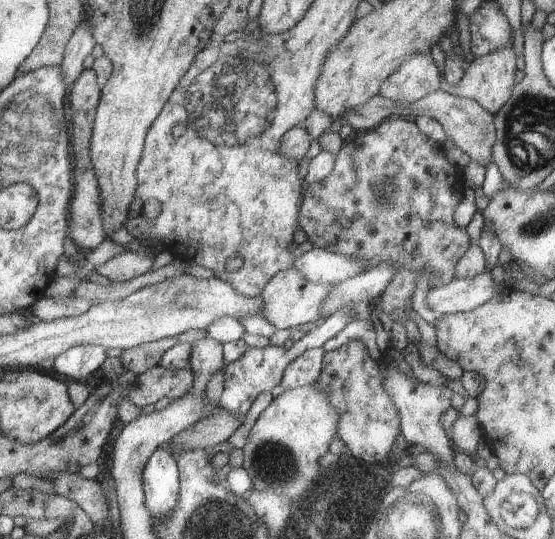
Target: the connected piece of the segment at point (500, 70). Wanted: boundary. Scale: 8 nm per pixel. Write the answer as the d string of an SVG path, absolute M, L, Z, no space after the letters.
M434 44L430 50L430 54L442 74L440 80L440 89L444 92L454 94L454 96L465 97L466 99L478 102L487 112L492 115L496 114L500 108L505 107L509 100L512 98L514 88L516 87L516 68L518 68L518 58L516 52L512 50L514 46L502 46L496 48L494 51L488 52L486 56L475 57L470 63L468 70L465 70L463 80L458 84L448 84L444 78L444 62L446 62L446 54L442 51L439 44Z

